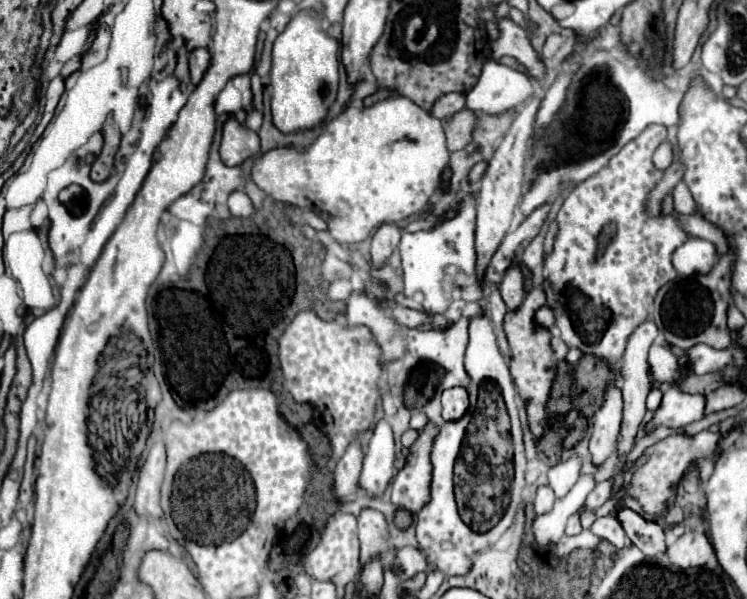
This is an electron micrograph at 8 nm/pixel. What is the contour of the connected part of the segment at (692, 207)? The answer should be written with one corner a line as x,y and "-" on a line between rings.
684,180
676,184
672,196
674,196
674,210
678,214
694,214
696,212
696,202
694,202
694,198
692,198

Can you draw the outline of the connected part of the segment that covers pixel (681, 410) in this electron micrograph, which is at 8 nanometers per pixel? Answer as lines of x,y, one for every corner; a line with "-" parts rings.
672,388
672,390
664,392
662,404
654,412
654,420
648,426
648,430
652,430
654,426
660,426
660,424
664,424
668,428
684,428
690,422
700,420
702,412
704,412
704,396
682,394

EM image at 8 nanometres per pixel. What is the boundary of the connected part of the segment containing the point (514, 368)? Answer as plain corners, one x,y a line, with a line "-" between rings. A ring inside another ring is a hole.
532,288
528,292
528,296
524,298
522,306
516,310
516,312
508,312
506,318
504,318
504,330
506,330
506,336
508,336
508,344
510,344
510,360
508,360
508,366
510,366
510,374
516,382
516,388
518,388
518,396
522,398
524,406
526,406
526,416
528,416
528,426
530,426
530,432
536,440
540,440
548,430
554,430
562,436
566,436
572,428
574,428
574,422
580,418
578,410
570,410
566,412
564,416
558,416
556,422
550,422
548,420
548,410
546,410
546,404
550,400
550,390
552,390
552,384
554,384
554,378
556,378
556,368
554,368
554,348
552,348
552,332
546,330
546,328
538,328
538,332
534,334
532,332
532,318
534,318
534,312
538,308
542,308
546,304
546,296
544,296
544,290
542,288

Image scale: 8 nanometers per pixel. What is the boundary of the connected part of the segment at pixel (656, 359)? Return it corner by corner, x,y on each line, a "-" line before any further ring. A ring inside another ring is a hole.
652,344
650,356
648,356
648,364
652,368
654,382
674,384
680,378
680,374
682,374
678,358
666,346
660,346
660,344

